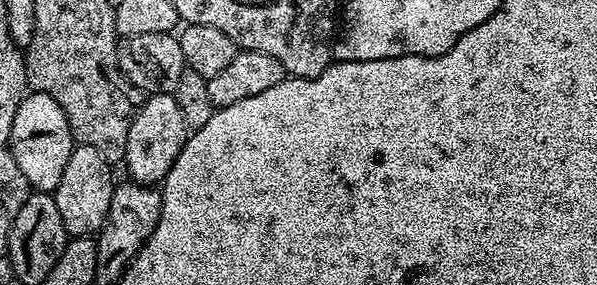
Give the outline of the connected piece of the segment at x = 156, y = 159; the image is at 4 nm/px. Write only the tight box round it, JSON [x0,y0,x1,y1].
[123,93,189,186]

